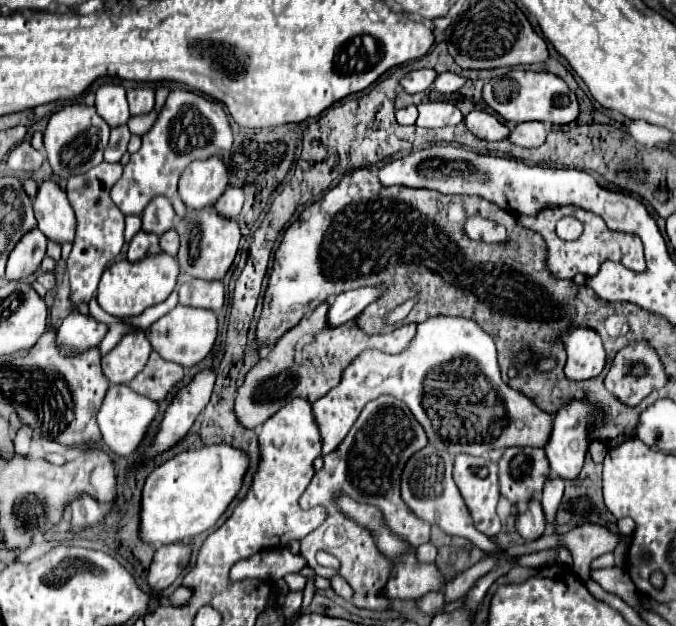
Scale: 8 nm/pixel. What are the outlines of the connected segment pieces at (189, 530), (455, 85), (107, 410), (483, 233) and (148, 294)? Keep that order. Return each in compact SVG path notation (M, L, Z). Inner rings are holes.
M212 444L198 450L186 450L156 466L146 478L142 490L140 538L146 544L160 546L192 540L206 528L212 528L226 512L230 502L238 496L248 466L248 454L228 444Z
M442 72L438 74L436 82L434 82L434 88L440 92L440 94L454 94L456 90L460 90L462 86L466 84L466 78L454 74L454 72Z
M126 384L110 386L106 392L106 398L102 402L102 408L98 410L98 426L102 432L102 442L116 456L130 458L140 448L156 414L158 414L158 404L154 400L142 398L140 394L134 394L134 390L130 390Z
M472 216L466 220L466 234L472 238L472 240L482 240L482 242L490 242L490 238L500 240L500 234L502 234L504 226L492 222L492 220L486 220L486 218L480 218L480 216Z
M158 254L158 258L148 258L140 264L130 264L128 260L114 262L102 274L102 280L96 292L96 300L100 308L112 316L118 316L118 318L140 316L146 308L156 306L170 296L170 292L176 286L178 272L180 272L178 262L170 258L168 254Z

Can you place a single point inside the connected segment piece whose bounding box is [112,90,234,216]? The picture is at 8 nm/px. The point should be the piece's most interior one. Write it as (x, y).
(190, 127)

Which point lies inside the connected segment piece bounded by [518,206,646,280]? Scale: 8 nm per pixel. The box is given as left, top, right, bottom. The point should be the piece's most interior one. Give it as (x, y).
(597, 244)

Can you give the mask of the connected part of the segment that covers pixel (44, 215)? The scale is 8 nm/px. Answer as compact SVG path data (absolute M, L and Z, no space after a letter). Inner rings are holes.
M42 182L34 200L34 214L38 220L40 232L56 242L66 244L74 242L76 234L76 216L66 198L66 194L58 188L56 182Z

